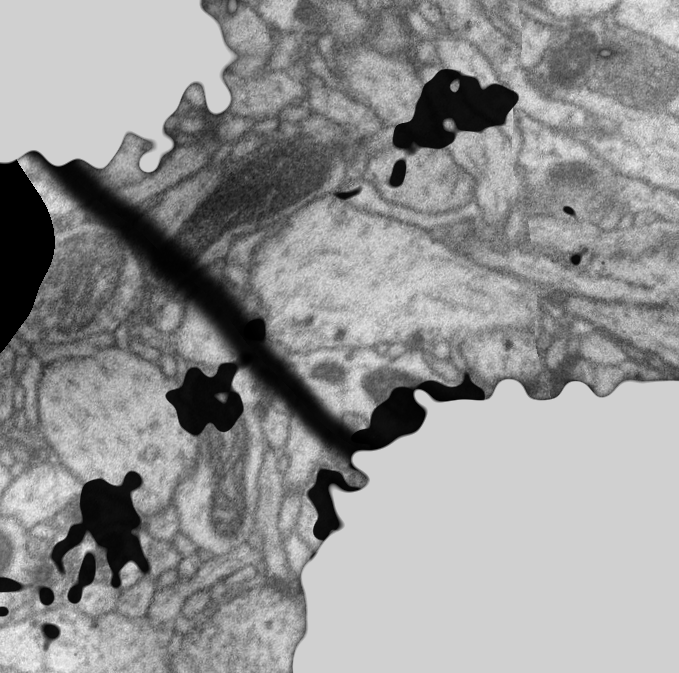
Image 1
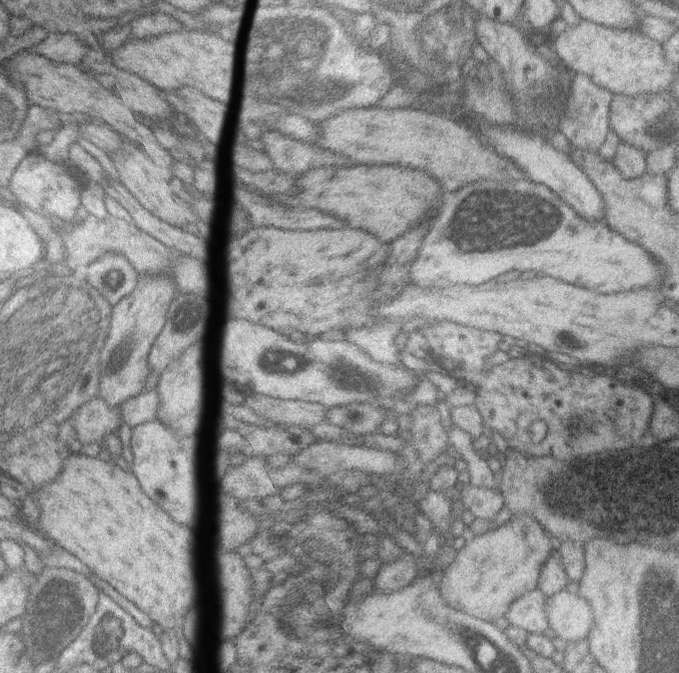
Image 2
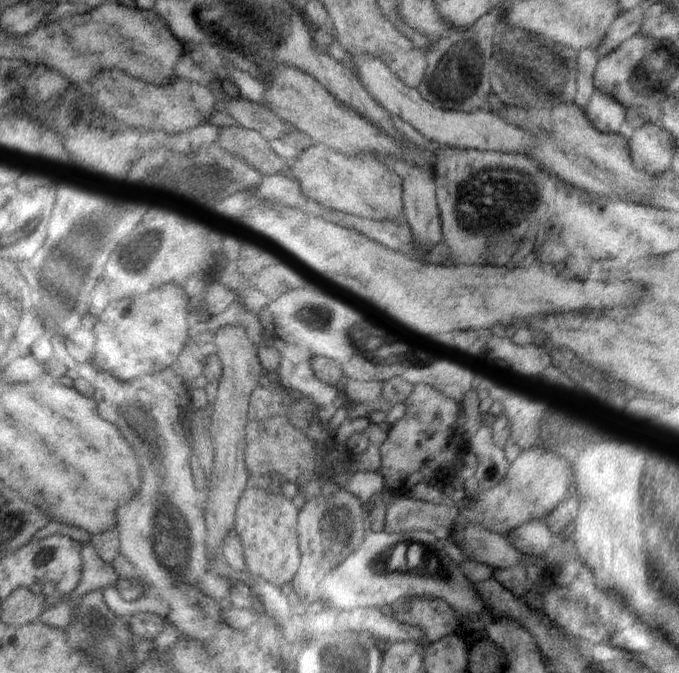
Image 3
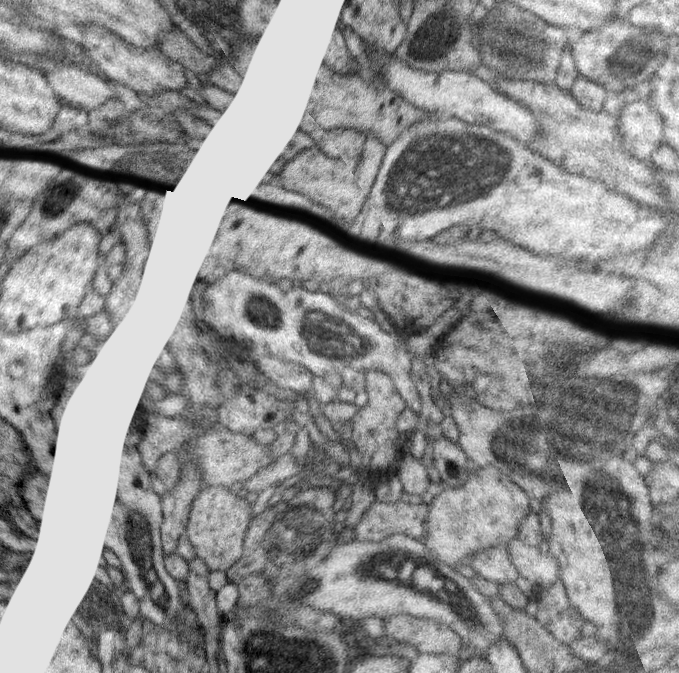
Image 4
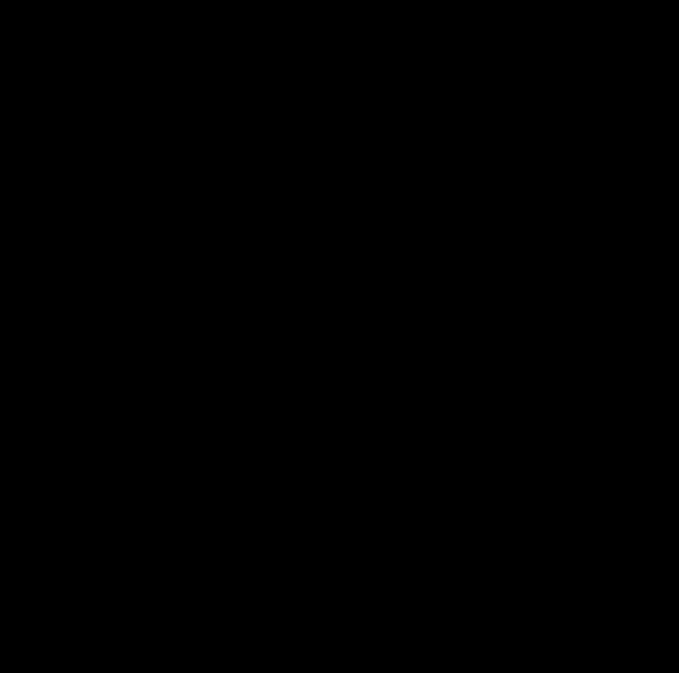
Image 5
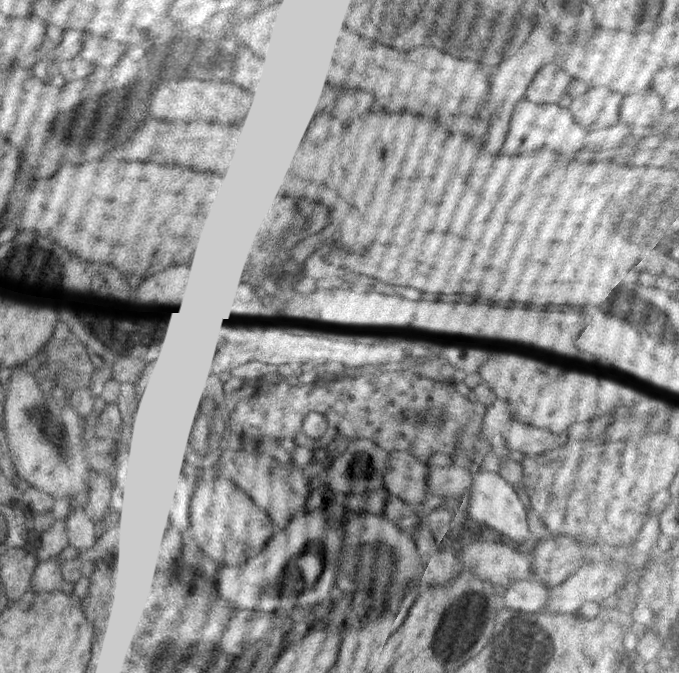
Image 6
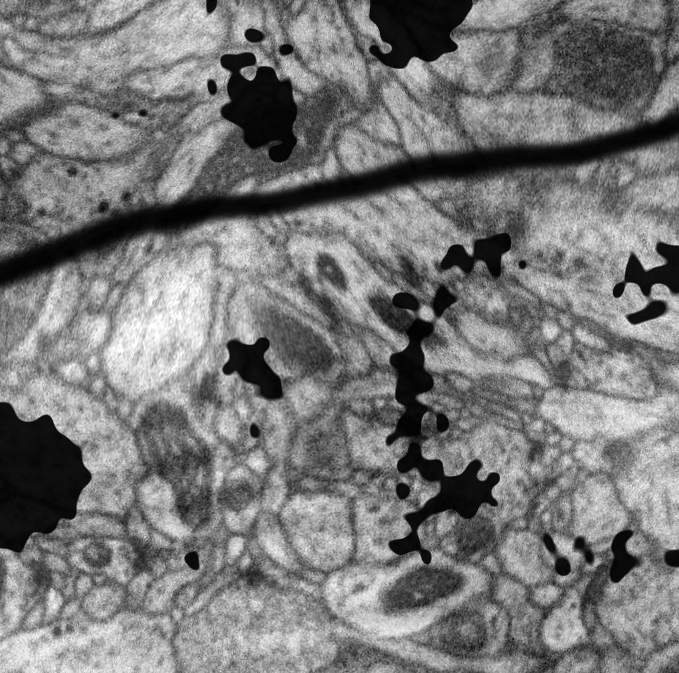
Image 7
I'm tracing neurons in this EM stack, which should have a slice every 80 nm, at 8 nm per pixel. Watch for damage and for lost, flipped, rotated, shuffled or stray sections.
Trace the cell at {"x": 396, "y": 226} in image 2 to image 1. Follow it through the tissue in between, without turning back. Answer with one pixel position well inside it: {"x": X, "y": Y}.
{"x": 422, "y": 176}

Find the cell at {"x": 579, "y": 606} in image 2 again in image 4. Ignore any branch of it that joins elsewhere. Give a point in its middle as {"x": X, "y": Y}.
{"x": 537, "y": 567}

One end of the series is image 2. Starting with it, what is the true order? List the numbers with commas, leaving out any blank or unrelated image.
2, 4, 3, 1, 7, 6

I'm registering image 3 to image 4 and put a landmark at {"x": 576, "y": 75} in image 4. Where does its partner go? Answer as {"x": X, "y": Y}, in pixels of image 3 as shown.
{"x": 598, "y": 97}

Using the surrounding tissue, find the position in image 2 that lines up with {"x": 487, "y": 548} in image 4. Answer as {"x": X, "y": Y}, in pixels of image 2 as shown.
{"x": 510, "y": 595}

